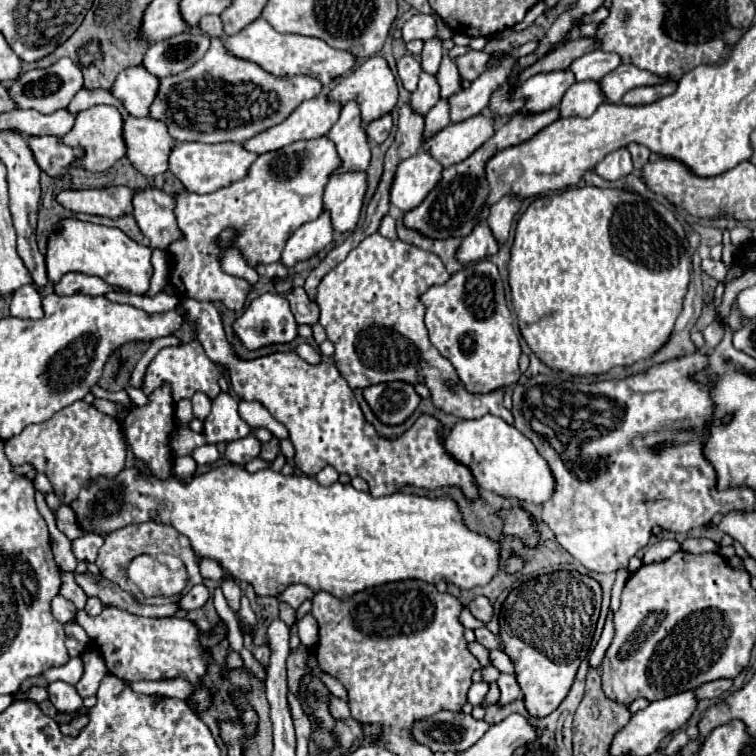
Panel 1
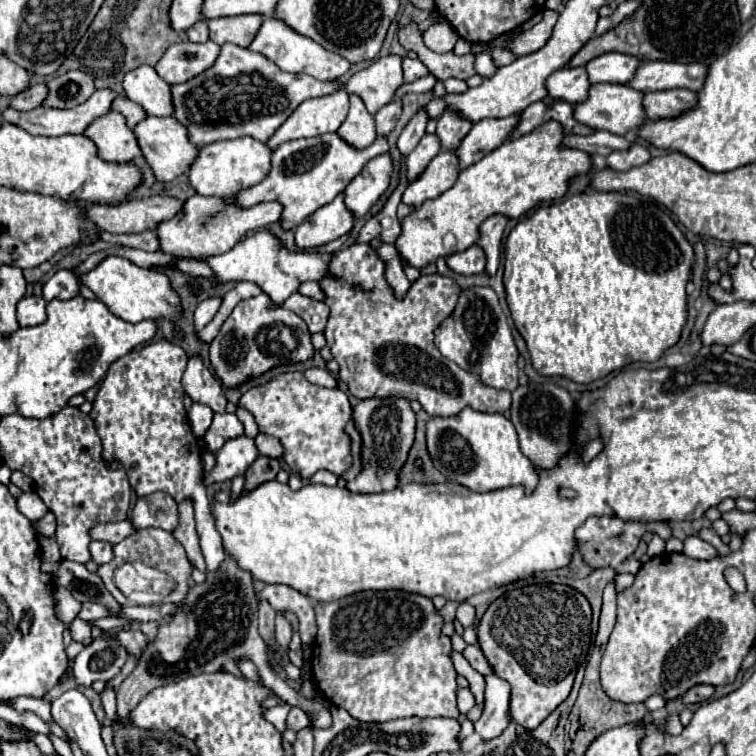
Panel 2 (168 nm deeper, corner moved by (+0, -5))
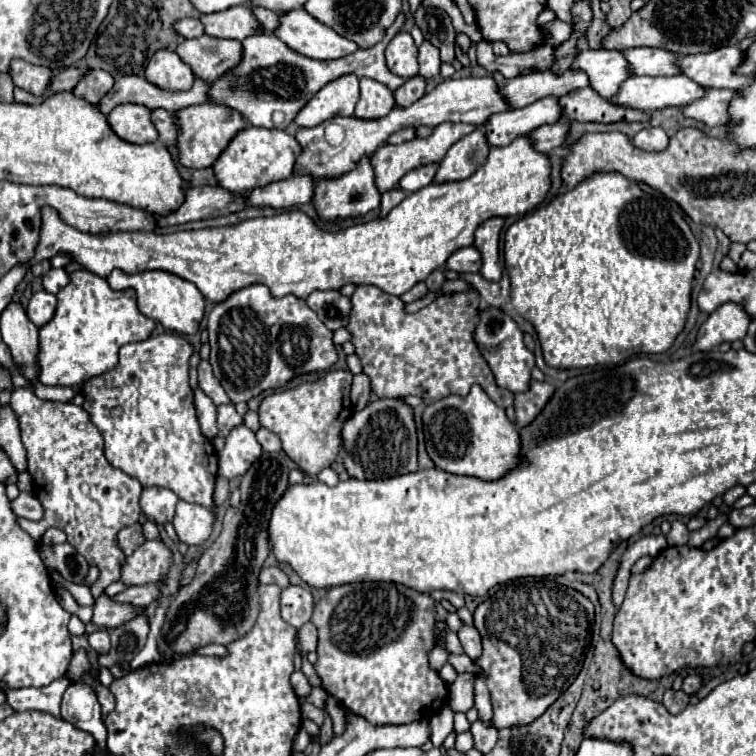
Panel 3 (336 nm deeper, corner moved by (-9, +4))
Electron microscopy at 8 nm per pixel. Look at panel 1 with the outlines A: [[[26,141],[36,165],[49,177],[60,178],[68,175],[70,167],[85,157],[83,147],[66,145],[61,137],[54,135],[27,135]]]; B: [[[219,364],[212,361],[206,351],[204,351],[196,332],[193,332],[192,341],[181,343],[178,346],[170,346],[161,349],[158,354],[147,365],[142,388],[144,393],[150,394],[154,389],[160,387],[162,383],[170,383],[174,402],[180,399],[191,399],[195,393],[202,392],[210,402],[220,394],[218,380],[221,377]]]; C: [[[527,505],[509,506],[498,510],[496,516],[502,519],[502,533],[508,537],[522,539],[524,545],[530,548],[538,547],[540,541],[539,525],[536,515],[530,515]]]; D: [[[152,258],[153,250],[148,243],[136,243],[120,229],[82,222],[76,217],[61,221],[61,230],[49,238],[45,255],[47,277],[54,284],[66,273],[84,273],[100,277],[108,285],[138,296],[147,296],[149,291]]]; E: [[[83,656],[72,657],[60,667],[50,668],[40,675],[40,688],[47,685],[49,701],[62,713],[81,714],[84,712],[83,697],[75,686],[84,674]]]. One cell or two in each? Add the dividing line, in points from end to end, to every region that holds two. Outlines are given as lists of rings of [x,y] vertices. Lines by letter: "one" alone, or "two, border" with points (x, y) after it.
A: one
B: one
C: one
D: one
E: two, border (47, 685), (59, 679), (74, 686)

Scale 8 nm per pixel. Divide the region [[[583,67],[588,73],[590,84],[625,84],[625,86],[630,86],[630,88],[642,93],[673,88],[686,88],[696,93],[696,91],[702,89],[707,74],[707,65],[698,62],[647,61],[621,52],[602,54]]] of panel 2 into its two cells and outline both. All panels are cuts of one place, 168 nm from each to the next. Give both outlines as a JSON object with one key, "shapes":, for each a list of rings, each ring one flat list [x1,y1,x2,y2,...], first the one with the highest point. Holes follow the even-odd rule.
{"shapes":[[[608,52,597,56,583,66,590,84,626,84,634,77,642,60,630,54]],[[642,60,634,77,625,86,642,93,673,88,686,88,696,93,702,89,706,74,707,65,698,62]]]}

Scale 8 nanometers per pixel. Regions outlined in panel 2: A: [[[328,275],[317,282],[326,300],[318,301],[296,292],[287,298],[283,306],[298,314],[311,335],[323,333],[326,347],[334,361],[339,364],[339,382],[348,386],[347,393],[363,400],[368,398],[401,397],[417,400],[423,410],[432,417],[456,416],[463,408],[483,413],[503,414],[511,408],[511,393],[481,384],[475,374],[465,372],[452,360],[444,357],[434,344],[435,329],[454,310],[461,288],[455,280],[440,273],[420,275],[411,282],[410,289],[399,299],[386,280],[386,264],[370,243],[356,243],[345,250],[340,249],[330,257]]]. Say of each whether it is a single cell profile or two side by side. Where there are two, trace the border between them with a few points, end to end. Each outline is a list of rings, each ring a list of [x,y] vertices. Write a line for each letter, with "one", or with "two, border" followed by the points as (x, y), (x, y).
A: two, border (324, 301), (323, 303), (329, 310), (329, 313), (322, 330), (323, 332)

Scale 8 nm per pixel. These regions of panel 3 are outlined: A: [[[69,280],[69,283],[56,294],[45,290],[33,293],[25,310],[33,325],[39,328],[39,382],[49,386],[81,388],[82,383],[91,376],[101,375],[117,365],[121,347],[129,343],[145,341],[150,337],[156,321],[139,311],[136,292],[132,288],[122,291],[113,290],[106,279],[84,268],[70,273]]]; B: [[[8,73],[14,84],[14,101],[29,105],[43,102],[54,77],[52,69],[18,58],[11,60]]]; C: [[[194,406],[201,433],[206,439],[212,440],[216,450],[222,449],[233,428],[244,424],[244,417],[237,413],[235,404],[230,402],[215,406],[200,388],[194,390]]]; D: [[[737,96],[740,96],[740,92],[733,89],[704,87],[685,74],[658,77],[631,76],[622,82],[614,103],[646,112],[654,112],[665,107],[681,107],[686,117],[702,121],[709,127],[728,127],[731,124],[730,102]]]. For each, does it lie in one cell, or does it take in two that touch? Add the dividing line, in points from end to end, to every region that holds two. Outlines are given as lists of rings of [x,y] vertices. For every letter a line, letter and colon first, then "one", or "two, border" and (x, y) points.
A: two, border (56, 294), (57, 301), (54, 314), (47, 323), (39, 328)
B: two, border (14, 87), (18, 86), (36, 96), (43, 96)
C: two, border (217, 406), (215, 419), (217, 435), (213, 440)
D: two, border (707, 87), (700, 97), (681, 107)

